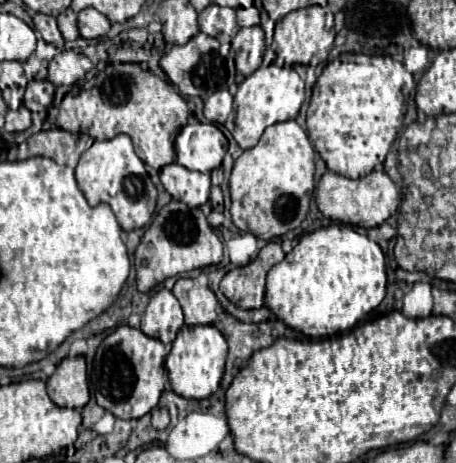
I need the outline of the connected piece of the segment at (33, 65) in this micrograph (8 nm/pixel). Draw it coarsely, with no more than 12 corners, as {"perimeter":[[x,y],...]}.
{"perimeter":[[35,54],[23,62],[29,80],[47,78],[47,60]]}

